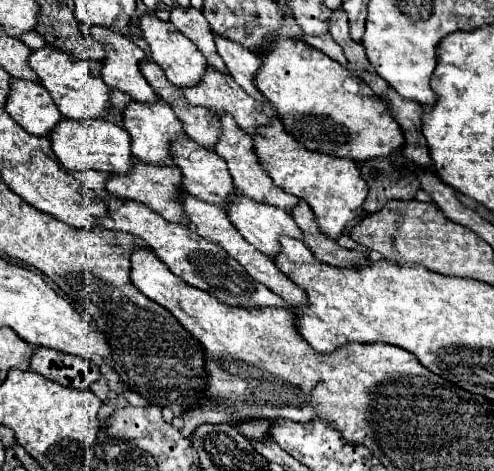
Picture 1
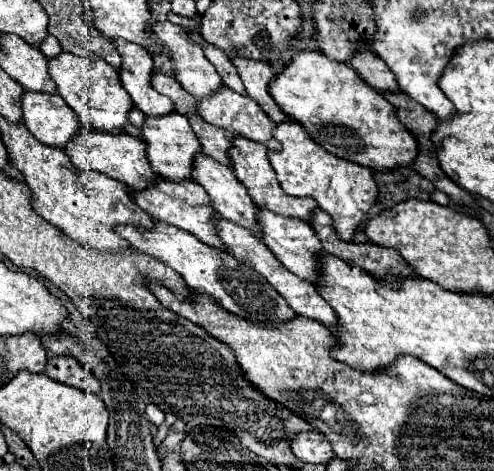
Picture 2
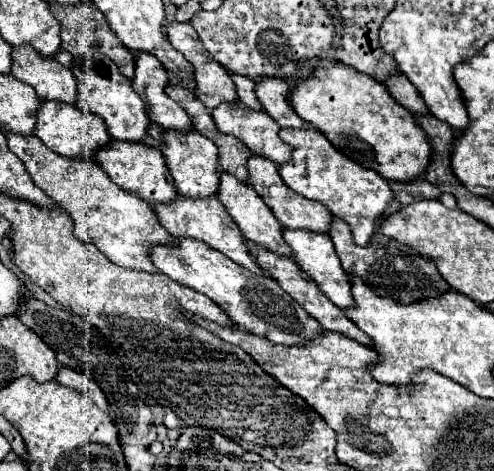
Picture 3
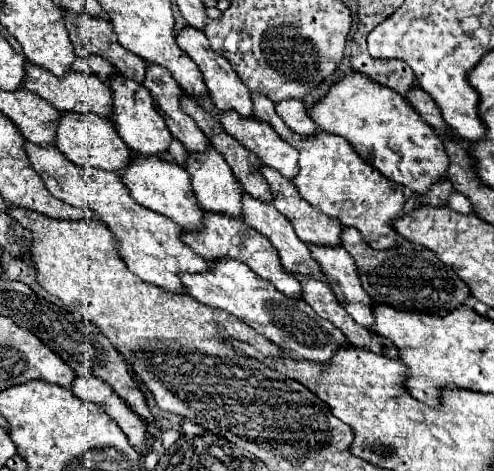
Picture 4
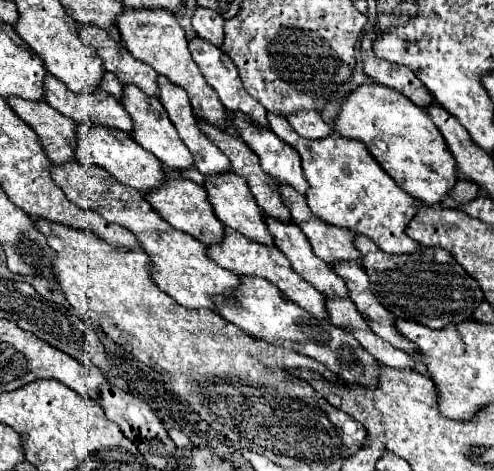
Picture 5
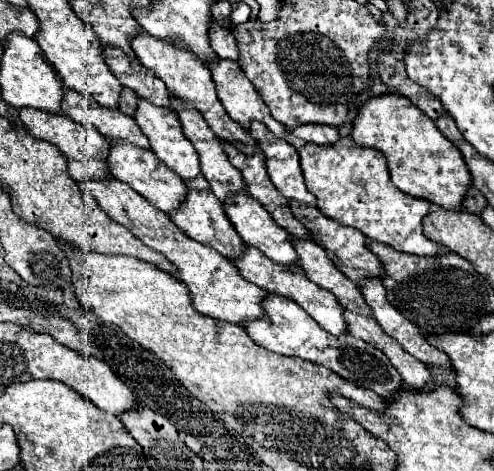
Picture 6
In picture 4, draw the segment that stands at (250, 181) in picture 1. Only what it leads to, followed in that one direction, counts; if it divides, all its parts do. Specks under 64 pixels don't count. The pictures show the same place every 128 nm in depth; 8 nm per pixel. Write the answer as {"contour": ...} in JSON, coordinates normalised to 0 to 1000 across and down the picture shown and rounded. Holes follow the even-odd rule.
{"contour":[[[530,352],[530,365],[526,365],[526,369],[534,374],[534,382],[538,382],[543,395],[547,395],[551,433],[559,437],[559,446],[563,446],[567,454],[575,454],[575,459],[591,471],[591,480],[595,480],[595,488],[599,488],[599,497],[603,497],[603,505],[607,505],[611,514],[619,514],[619,518],[640,518],[640,522],[688,522],[692,476],[688,476],[684,467],[672,467],[668,459],[660,459],[660,454],[652,454],[652,450],[640,450],[640,442],[632,442],[632,433],[623,433],[623,429],[603,412],[599,395],[595,395],[583,378],[575,378],[567,365],[559,365],[555,357]]]}

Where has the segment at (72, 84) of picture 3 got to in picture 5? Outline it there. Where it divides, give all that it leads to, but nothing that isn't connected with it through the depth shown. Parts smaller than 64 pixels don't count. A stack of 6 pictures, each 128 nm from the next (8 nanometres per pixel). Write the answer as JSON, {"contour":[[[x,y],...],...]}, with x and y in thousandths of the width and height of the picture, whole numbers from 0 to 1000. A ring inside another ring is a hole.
{"contour":[[[89,161],[89,217],[146,251],[150,259],[186,255],[202,268],[223,268],[239,276],[267,280],[267,255],[251,225],[219,195],[198,187],[194,195],[162,195],[150,200],[134,187],[130,174],[113,170],[113,161]]]}

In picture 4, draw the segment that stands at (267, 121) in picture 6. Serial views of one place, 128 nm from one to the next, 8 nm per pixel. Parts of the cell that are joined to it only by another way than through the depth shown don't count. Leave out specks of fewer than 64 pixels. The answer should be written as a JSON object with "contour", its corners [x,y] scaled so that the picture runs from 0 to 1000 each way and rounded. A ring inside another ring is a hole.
{"contour":[[[372,55],[368,64],[356,68],[356,89],[401,136],[401,144],[413,161],[413,178],[421,187],[421,200],[425,200],[425,208],[441,234],[478,234],[486,246],[510,246],[506,191],[482,170],[478,153],[470,149],[462,127],[425,102],[413,68],[405,68],[401,59],[389,59],[389,55]]]}

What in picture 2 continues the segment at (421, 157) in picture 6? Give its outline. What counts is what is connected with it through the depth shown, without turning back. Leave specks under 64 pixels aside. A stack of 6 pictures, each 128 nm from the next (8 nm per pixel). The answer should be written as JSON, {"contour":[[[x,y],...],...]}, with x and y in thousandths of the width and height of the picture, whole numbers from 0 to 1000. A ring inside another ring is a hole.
{"contour":[[[599,110],[587,132],[575,136],[575,149],[555,161],[547,178],[547,204],[579,238],[579,246],[611,263],[611,272],[640,306],[684,335],[721,344],[749,361],[830,352],[834,335],[842,335],[842,293],[834,293],[834,285],[826,285],[822,272],[810,263],[810,255],[802,251],[802,229],[761,187],[745,183],[713,144],[704,144],[696,132],[668,127],[652,110]]]}

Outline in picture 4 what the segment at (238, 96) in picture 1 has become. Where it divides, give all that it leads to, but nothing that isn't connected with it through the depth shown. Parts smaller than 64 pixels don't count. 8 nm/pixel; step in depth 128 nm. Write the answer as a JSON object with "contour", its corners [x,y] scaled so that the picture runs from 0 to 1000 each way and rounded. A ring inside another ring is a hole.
{"contour":[[[462,234],[445,246],[445,263],[466,289],[514,323],[530,348],[563,361],[579,378],[603,369],[603,318],[579,306],[543,259],[490,251],[482,238]]]}

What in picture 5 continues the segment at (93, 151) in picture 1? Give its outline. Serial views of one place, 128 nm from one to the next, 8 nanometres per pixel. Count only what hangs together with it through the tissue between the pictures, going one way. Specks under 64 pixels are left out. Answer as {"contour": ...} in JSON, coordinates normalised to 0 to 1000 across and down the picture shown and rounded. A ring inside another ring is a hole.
{"contour":[[[336,374],[332,391],[320,395],[316,403],[296,412],[296,429],[312,442],[312,450],[320,450],[344,480],[352,480],[356,488],[372,488],[377,497],[393,501],[401,514],[425,522],[425,518],[441,518],[445,505],[453,501],[453,476],[445,467],[437,467],[429,437],[421,433],[417,408],[405,391],[377,382],[368,374]]]}

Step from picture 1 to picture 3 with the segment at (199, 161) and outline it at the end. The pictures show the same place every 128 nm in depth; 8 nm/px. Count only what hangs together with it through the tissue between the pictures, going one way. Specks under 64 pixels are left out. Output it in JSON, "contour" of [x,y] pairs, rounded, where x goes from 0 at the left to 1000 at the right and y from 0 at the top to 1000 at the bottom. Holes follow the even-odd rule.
{"contour":[[[445,361],[445,408],[437,408],[437,416],[453,433],[453,442],[462,446],[462,454],[470,459],[470,467],[478,471],[478,480],[502,510],[514,510],[518,518],[526,518],[559,539],[587,544],[587,527],[571,505],[571,476],[559,467],[551,446],[534,433],[534,425],[526,425],[526,416],[510,403],[506,391],[478,382],[470,369]]]}

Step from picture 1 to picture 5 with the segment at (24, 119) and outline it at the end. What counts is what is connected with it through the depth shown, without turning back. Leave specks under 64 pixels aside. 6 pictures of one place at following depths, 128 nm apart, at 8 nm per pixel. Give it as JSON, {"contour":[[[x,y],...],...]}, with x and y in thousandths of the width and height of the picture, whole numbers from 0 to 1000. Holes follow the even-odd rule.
{"contour":[[[162,259],[158,276],[154,276],[154,335],[162,348],[170,352],[202,352],[211,361],[219,361],[235,382],[243,382],[255,395],[267,395],[283,408],[304,408],[316,395],[324,395],[324,386],[332,382],[332,365],[328,365],[328,344],[316,340],[316,331],[300,327],[291,314],[283,314],[263,285],[243,280],[235,272],[211,272],[198,263],[178,263],[178,259]]]}

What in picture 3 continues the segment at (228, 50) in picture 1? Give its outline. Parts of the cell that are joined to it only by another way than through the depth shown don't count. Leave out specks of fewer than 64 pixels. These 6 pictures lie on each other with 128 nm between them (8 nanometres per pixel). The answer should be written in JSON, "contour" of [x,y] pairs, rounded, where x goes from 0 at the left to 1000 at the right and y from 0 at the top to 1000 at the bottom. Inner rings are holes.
{"contour":[[[551,161],[522,170],[514,183],[514,195],[518,195],[522,217],[530,221],[534,238],[543,238],[567,268],[611,272],[619,263],[587,225],[587,217],[583,217],[587,183],[575,170],[551,166]]]}

